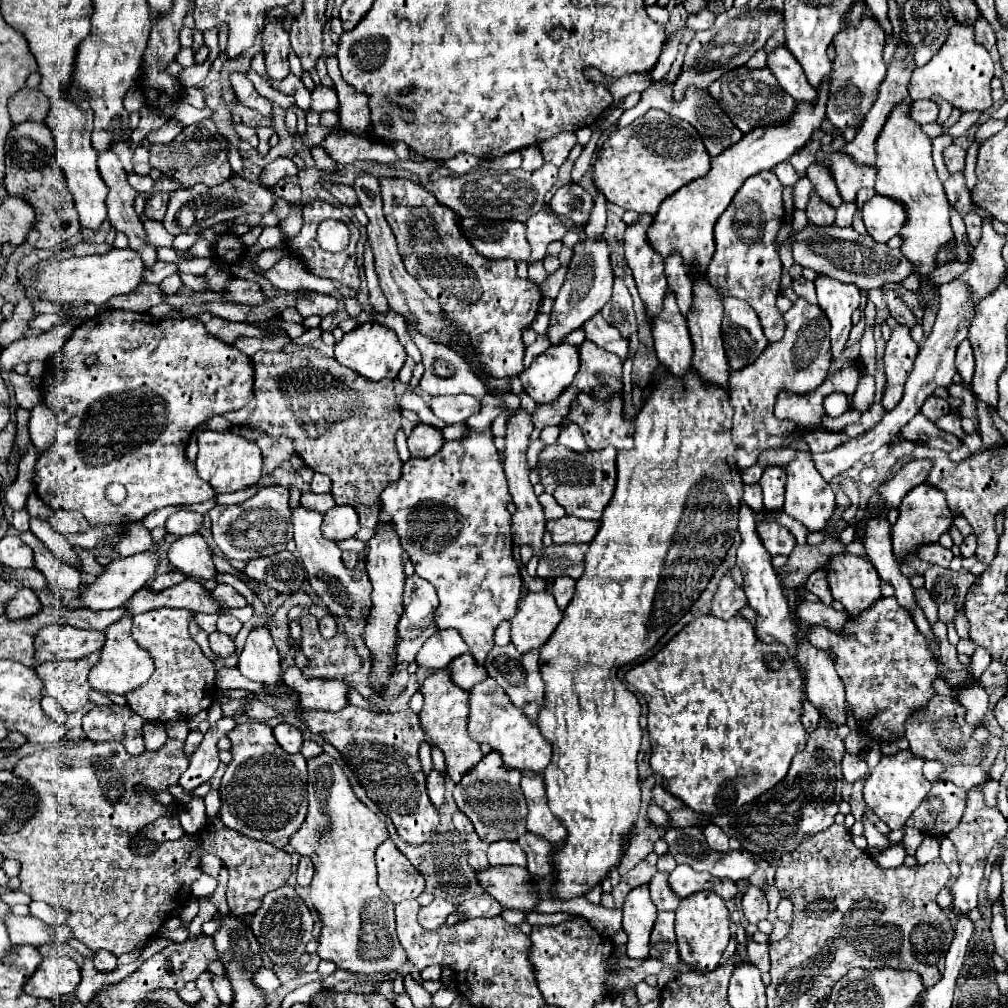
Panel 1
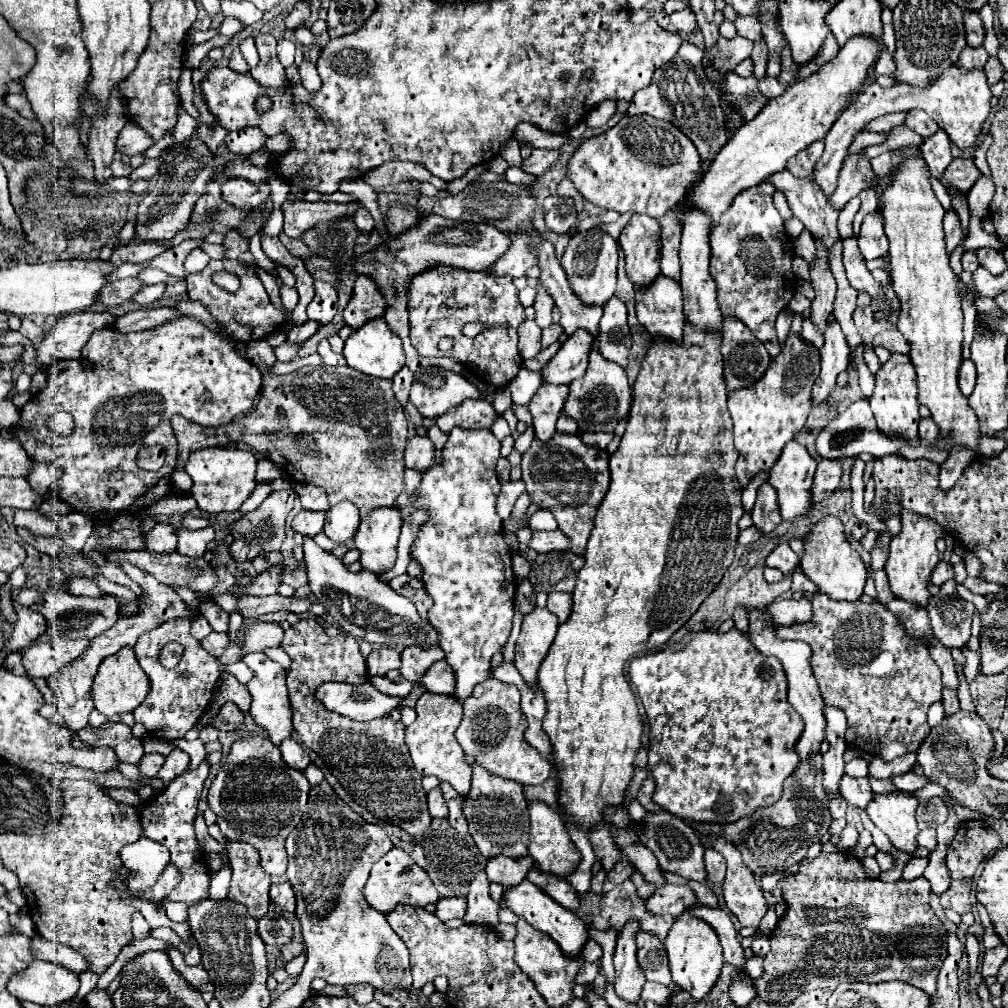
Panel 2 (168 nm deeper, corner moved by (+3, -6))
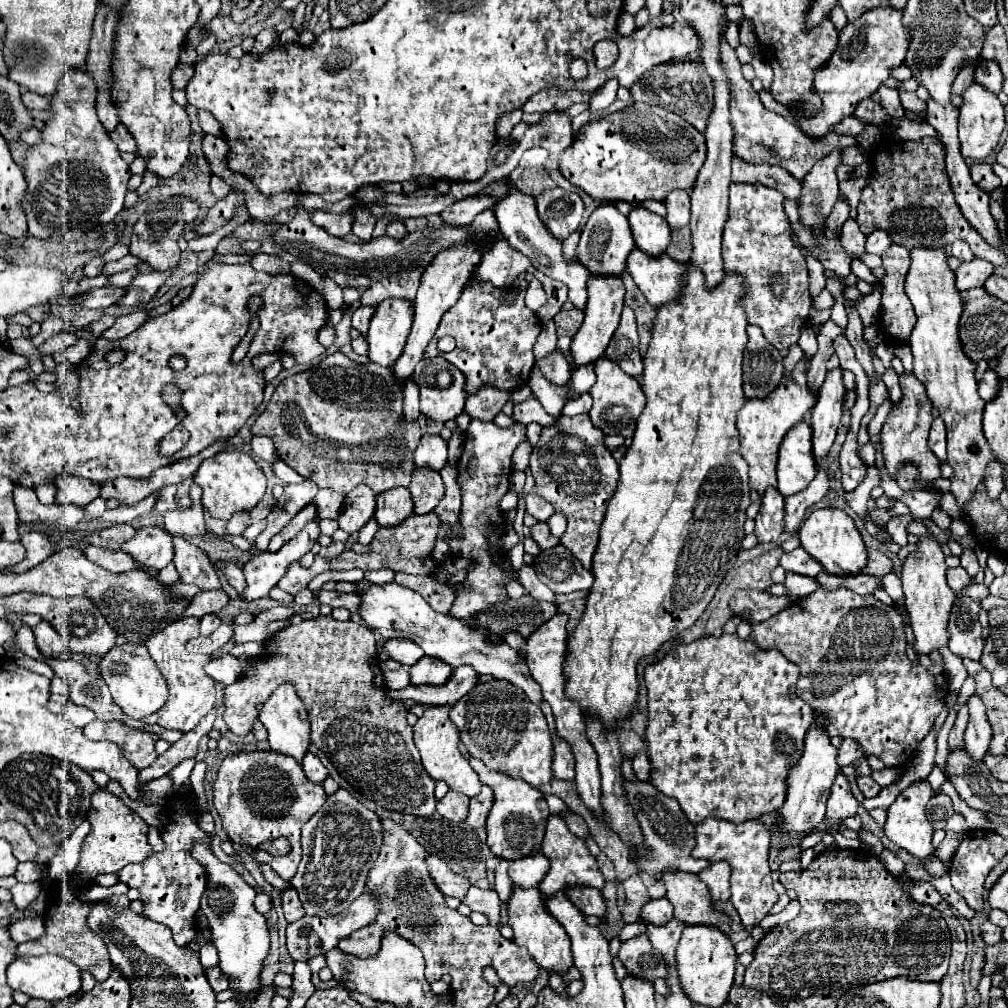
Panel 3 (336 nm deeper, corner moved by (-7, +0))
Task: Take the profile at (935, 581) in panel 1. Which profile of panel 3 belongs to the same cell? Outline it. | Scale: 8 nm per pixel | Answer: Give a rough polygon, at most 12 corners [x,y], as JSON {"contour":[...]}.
{"contour":[[956,600],[948,648],[958,658],[980,660],[984,638],[980,604]]}

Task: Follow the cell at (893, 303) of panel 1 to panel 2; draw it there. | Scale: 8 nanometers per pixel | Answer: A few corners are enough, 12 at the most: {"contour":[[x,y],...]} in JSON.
{"contour":[[856,238],[844,240],[850,286],[876,302],[874,318],[894,312],[882,284],[862,262]]}

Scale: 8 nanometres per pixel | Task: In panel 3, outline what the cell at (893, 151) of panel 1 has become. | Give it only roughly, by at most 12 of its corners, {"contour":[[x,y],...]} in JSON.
{"contour":[[914,248],[914,376],[948,430],[964,514],[994,460],[946,250]]}

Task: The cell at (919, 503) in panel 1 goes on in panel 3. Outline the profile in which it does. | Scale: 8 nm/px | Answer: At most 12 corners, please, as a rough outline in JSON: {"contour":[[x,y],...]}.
{"contour":[[936,540],[902,566],[916,654],[948,646],[956,602]]}

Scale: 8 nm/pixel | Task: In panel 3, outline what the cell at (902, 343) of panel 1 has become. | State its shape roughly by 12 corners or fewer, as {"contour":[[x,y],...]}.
{"contour":[[904,372],[904,398],[882,426],[882,454],[896,480],[902,464],[918,484],[940,478],[928,448],[932,404]]}

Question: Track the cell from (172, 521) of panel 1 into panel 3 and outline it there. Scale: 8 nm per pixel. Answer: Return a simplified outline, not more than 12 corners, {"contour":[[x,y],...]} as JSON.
{"contour":[[138,528],[120,546],[138,568],[162,570],[174,558],[172,536]]}

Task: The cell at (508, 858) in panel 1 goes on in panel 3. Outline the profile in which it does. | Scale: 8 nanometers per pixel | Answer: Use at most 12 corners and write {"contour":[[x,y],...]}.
{"contour":[[542,852],[512,860],[508,874],[516,886],[534,888],[544,880]]}

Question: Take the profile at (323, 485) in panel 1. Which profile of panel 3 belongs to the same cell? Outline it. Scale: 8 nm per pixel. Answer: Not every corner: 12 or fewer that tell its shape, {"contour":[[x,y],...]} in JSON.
{"contour":[[320,488],[314,498],[318,516],[336,520],[344,496]]}

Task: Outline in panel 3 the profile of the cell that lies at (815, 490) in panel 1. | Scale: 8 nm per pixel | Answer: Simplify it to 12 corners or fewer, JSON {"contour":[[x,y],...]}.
{"contour":[[800,420],[778,450],[778,490],[806,488],[818,466],[812,428]]}

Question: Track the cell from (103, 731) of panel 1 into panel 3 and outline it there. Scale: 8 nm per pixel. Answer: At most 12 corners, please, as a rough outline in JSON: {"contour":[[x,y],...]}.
{"contour":[[90,722],[90,740],[114,742],[138,770],[156,760],[158,734],[122,722]]}

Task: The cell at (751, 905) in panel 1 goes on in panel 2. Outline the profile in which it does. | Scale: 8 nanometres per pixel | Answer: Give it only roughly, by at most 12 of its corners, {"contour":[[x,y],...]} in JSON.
{"contour":[[700,836],[728,862],[726,908],[742,926],[758,928],[768,910],[754,874],[734,844]]}

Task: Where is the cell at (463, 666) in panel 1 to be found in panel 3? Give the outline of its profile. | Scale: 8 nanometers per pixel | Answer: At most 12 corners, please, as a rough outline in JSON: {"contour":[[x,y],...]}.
{"contour":[[424,656],[410,668],[410,684],[444,684],[450,666]]}

